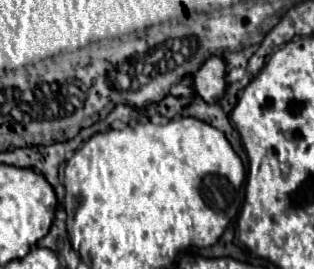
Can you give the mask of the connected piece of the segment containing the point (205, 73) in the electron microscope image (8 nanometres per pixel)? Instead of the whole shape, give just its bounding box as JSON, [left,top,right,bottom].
[194,55,226,103]

